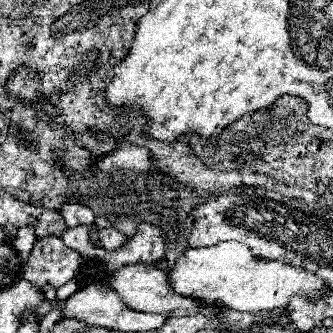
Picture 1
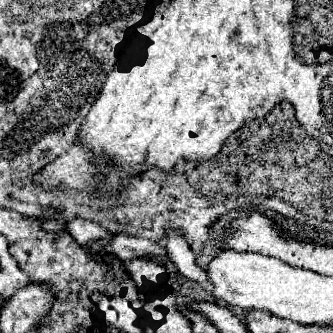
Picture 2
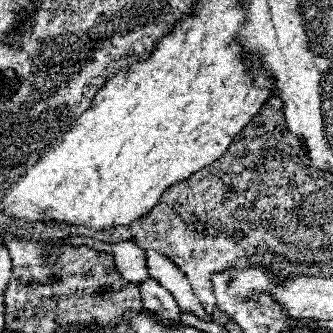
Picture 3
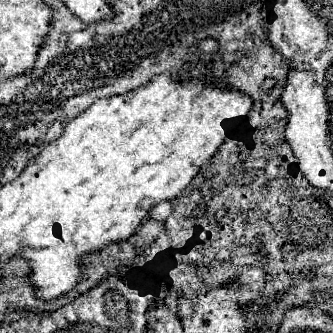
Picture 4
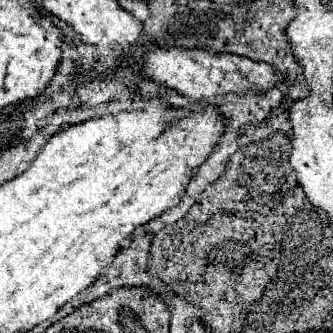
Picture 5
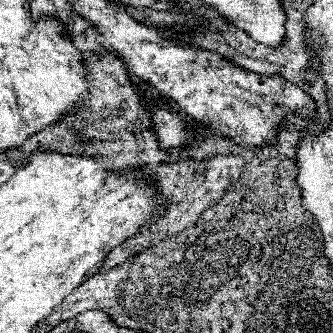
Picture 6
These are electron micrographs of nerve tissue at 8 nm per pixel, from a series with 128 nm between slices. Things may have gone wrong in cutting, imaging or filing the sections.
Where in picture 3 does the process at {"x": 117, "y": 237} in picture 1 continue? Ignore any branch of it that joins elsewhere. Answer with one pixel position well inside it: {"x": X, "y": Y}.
{"x": 165, "y": 272}

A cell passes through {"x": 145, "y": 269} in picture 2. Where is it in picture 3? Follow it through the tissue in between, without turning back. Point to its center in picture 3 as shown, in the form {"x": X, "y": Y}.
{"x": 155, "y": 298}

